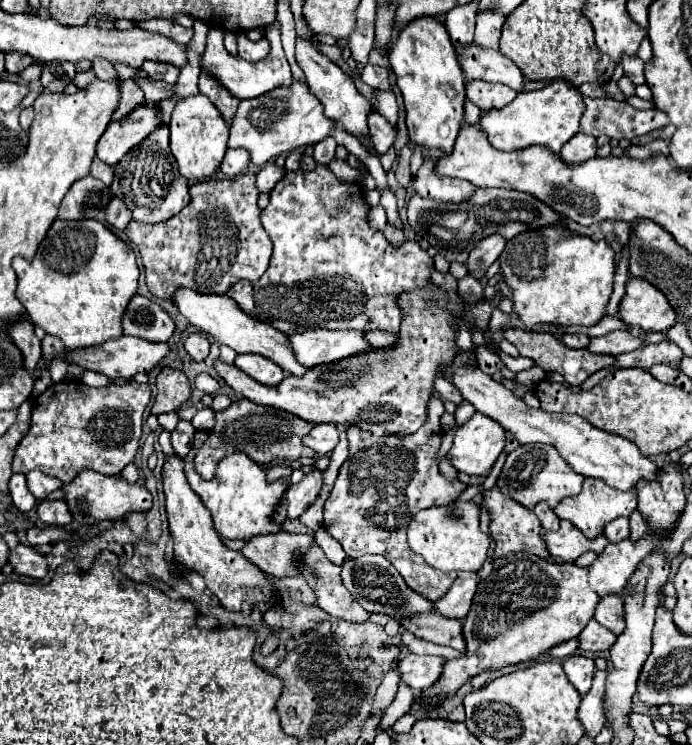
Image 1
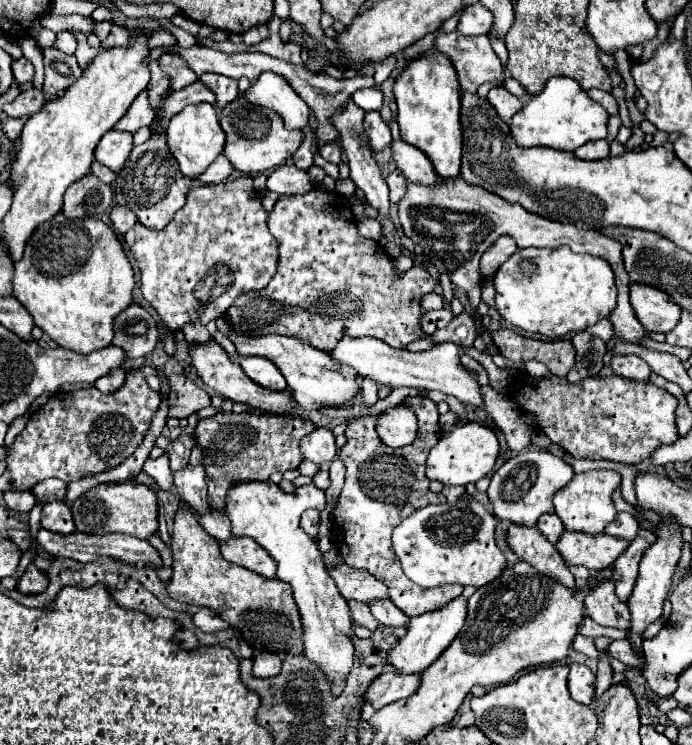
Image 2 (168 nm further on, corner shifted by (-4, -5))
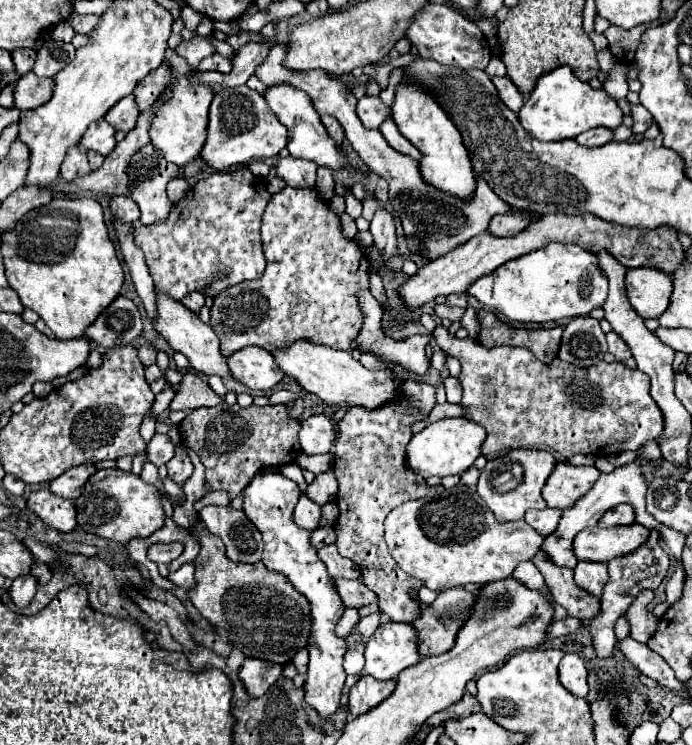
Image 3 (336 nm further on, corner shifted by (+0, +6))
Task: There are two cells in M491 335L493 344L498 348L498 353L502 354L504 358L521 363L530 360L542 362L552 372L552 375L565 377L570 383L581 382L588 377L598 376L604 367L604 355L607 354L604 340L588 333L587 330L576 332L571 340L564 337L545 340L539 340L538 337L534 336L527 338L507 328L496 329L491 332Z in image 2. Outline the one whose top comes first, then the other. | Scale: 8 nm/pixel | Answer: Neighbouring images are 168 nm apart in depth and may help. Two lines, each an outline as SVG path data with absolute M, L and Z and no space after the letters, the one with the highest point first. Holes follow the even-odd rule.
M507 328L496 329L491 335L498 353L512 362L536 360L558 377L566 377L575 364L575 348L567 338L539 340L534 336L524 337Z
M583 330L576 332L571 342L576 352L575 364L565 378L570 383L575 383L598 376L604 367L604 355L607 354L604 340Z

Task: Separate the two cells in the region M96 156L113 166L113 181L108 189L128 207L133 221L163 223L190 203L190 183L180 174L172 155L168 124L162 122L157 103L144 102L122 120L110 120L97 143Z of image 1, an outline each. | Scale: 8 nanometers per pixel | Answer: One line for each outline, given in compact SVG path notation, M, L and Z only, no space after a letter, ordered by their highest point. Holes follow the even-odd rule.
M157 103L137 105L122 120L110 120L97 143L96 156L107 165L116 165L132 147L139 146L164 124Z
M164 124L113 165L113 181L108 189L112 196L119 197L128 207L133 221L156 224L178 215L190 203L189 186L172 155L168 124Z

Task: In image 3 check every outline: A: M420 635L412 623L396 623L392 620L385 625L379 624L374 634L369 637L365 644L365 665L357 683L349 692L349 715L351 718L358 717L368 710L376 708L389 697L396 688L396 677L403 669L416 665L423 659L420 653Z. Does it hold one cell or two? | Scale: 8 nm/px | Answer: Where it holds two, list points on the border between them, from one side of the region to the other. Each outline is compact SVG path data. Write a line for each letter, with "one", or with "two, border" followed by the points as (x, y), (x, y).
A: two, border (360, 675), (371, 675), (377, 679), (395, 678)

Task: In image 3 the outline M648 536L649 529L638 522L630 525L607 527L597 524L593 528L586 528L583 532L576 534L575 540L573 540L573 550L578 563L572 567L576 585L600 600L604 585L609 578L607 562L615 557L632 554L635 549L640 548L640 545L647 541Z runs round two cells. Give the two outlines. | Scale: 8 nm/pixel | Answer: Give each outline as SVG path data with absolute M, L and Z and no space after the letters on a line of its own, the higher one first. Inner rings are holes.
M638 522L630 525L607 526L597 524L593 528L586 528L583 532L576 534L573 540L573 550L578 560L607 563L619 556L632 554L635 549L640 548L649 536L649 529Z
M578 560L572 568L576 585L600 600L609 578L607 563Z

